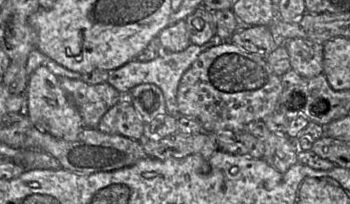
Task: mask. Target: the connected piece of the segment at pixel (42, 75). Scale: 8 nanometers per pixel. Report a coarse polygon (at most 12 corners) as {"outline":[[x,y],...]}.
{"outline":[[46,66],[29,76],[25,114],[35,127],[74,140],[82,118]]}

